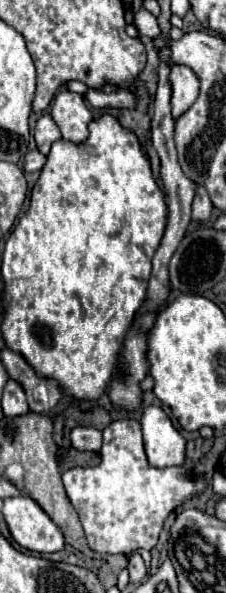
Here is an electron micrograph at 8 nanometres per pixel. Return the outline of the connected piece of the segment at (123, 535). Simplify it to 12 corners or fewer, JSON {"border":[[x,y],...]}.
{"border":[[140,424],[104,428],[102,462],[62,474],[88,546],[152,550],[208,486],[154,468]]}

